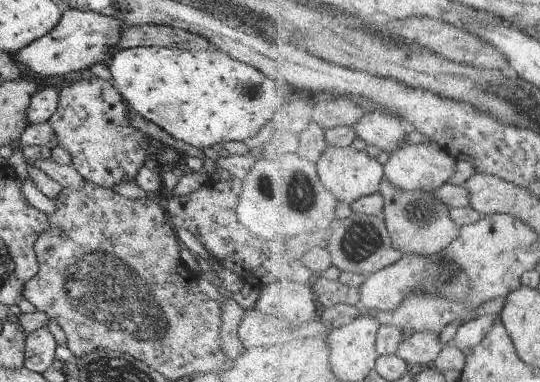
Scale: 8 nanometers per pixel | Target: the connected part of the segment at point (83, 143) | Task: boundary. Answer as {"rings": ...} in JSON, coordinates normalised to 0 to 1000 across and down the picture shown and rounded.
{"rings":[[[181,199],[143,207],[109,233],[102,291],[85,319],[100,343],[104,380],[128,401],[130,435],[143,445],[157,476],[193,492],[207,492],[209,484],[220,484],[220,479],[248,474],[257,440],[283,398],[269,364],[274,356],[241,325],[237,277],[231,264],[213,238],[202,209]]]}

